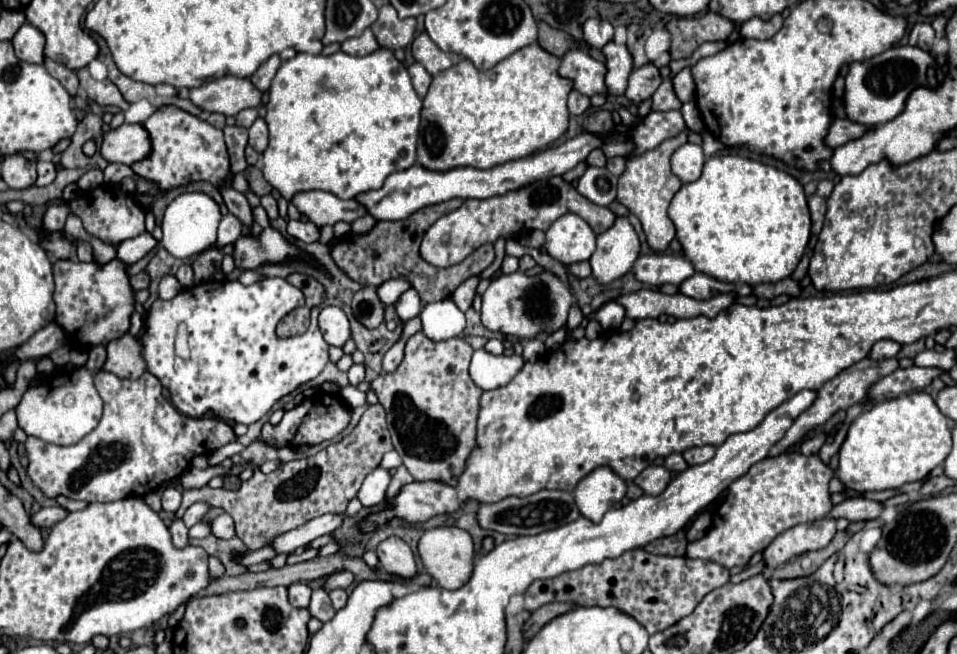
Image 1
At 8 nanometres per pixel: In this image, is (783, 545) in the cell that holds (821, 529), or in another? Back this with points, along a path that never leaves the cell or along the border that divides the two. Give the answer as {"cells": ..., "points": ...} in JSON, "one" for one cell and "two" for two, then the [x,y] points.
{"cells":"one","points":[[802,544]]}

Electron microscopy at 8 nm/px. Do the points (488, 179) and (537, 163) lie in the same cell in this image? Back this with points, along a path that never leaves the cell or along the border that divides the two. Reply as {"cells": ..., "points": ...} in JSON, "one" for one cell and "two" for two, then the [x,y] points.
{"cells":"one","points":[[498,176],[525,164]]}

